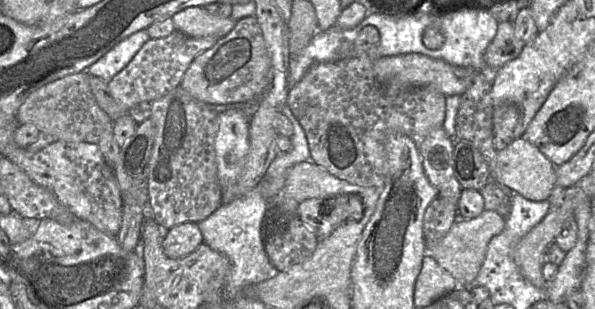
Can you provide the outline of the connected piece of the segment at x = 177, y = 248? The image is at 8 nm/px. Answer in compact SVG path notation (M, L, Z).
M184 223L166 232L163 251L171 259L185 257L204 243L197 223Z

